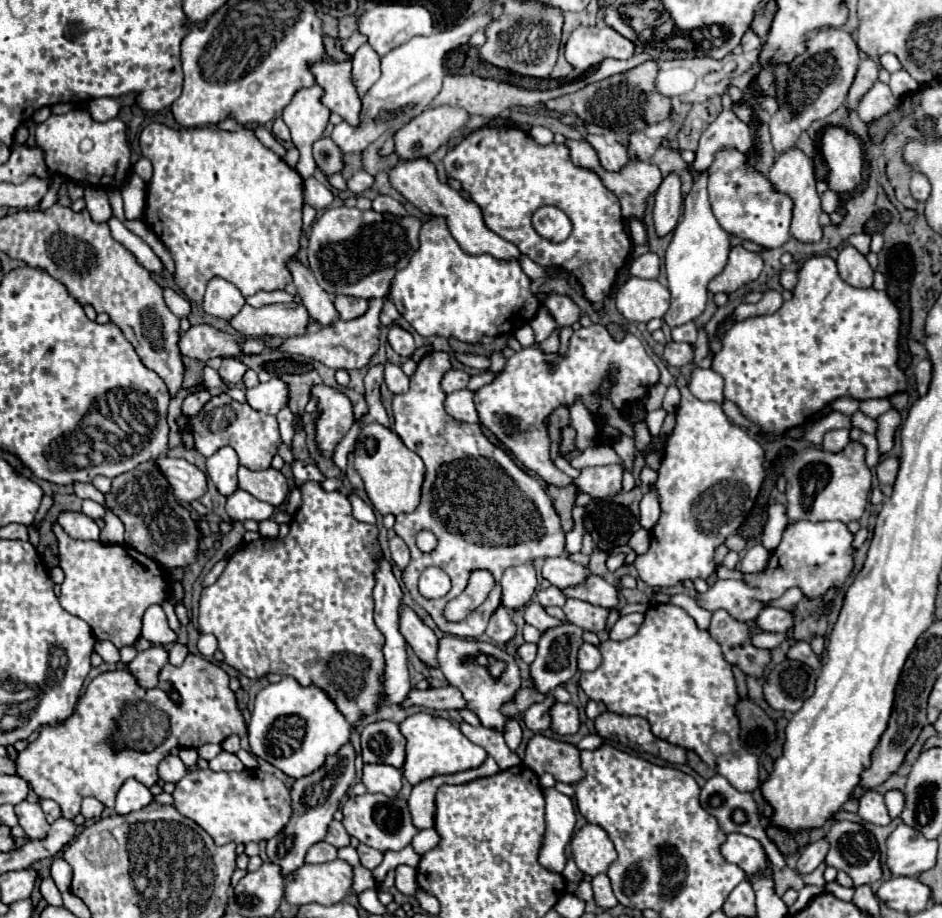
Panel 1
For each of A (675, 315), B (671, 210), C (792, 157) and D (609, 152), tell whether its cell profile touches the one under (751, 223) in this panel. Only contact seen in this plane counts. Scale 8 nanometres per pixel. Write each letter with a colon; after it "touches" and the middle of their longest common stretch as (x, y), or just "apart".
A: touches (712, 210)
B: apart
C: touches (791, 200)
D: apart

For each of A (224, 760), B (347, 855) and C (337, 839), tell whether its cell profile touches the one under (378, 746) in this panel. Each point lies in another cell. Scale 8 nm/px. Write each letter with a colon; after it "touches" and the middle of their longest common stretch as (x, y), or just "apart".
A: apart
B: apart
C: apart

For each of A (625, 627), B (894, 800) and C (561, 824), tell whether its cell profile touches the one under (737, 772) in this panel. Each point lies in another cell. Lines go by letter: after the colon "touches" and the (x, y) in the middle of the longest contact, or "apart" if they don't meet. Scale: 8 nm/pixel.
A: touches (633, 635)
B: apart
C: apart

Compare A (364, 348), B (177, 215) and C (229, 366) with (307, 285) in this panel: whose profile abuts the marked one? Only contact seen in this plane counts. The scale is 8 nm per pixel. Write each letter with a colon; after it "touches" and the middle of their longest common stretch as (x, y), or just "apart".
A: touches (330, 322)
B: touches (289, 269)
C: apart

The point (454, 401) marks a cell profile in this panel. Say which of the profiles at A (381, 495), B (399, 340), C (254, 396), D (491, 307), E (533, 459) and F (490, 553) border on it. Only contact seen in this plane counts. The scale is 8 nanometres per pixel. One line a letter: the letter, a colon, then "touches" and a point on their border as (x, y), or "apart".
A: apart
B: apart
C: apart
D: apart
E: touches (475, 407)
F: touches (453, 416)

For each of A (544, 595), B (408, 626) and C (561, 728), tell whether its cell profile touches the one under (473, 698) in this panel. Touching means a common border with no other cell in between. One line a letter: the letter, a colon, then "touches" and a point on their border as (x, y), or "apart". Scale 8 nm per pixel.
A: apart
B: touches (437, 653)
C: apart

